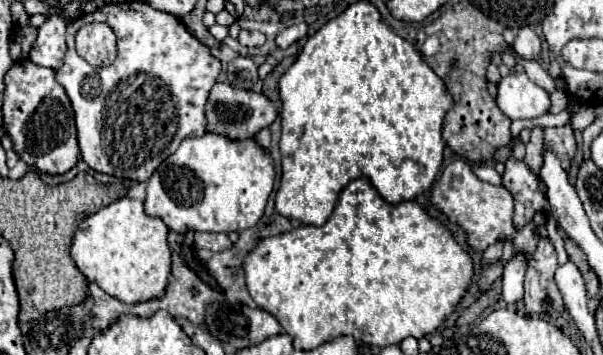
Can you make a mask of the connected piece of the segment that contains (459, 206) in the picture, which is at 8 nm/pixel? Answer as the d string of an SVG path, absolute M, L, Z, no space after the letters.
M455 158L439 176L439 180L435 182L431 194L429 194L429 202L433 206L437 206L437 210L441 210L453 224L461 226L465 230L467 236L467 244L477 250L477 252L485 252L491 244L495 242L513 242L513 254L517 252L525 252L525 258L531 260L533 252L537 250L537 240L541 240L541 234L535 226L535 222L529 222L525 228L515 228L513 226L513 198L511 194L503 188L503 186L493 186L489 182L479 180L473 170L471 164L467 164L461 158Z

